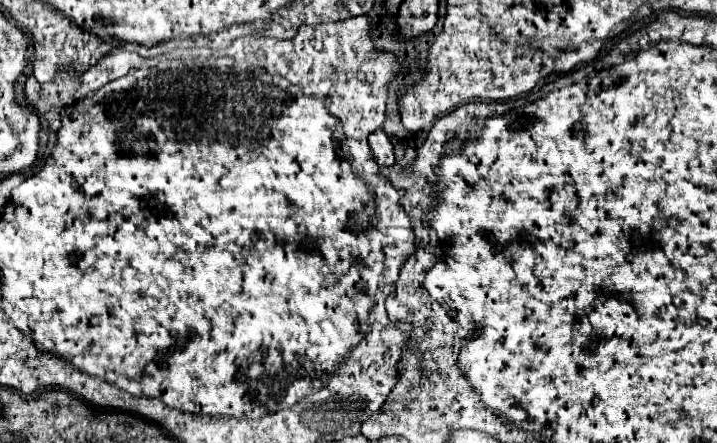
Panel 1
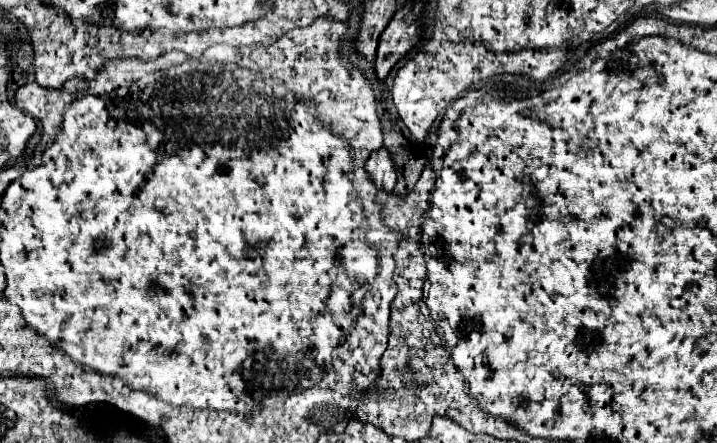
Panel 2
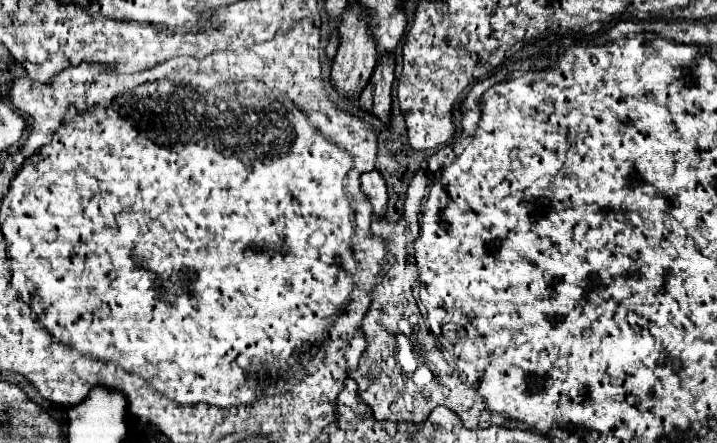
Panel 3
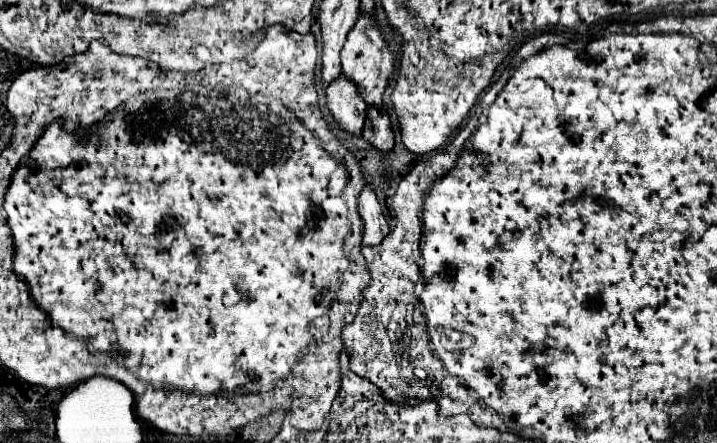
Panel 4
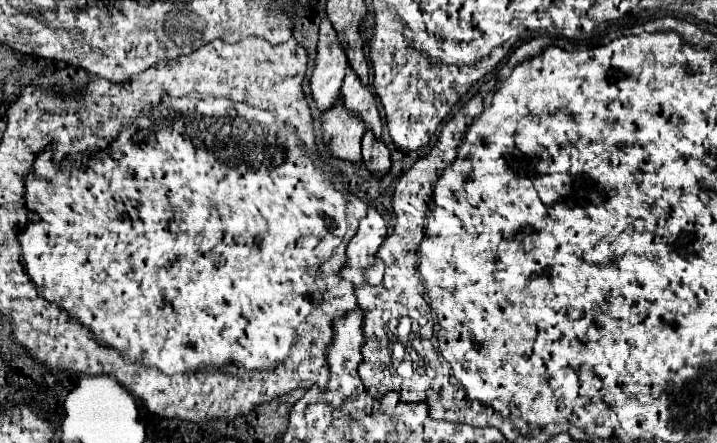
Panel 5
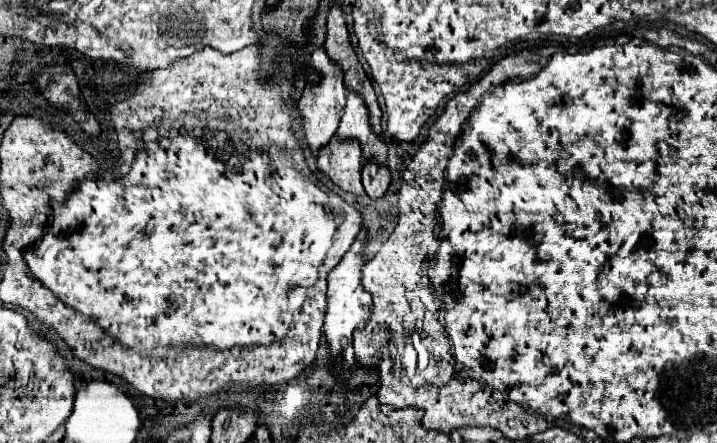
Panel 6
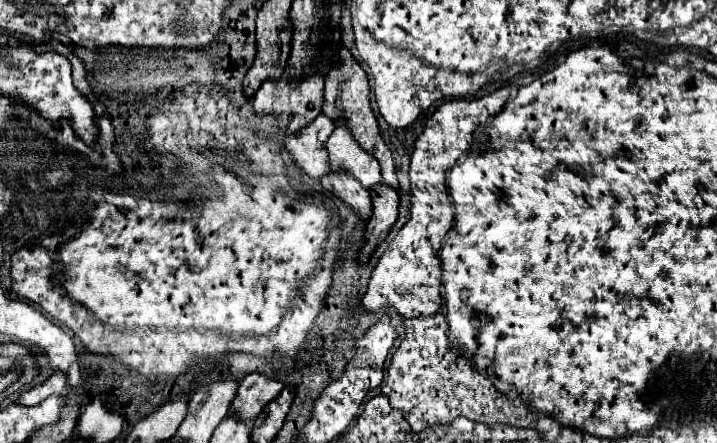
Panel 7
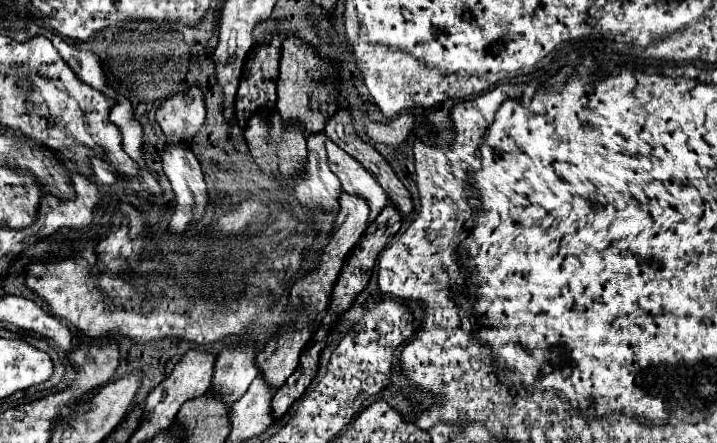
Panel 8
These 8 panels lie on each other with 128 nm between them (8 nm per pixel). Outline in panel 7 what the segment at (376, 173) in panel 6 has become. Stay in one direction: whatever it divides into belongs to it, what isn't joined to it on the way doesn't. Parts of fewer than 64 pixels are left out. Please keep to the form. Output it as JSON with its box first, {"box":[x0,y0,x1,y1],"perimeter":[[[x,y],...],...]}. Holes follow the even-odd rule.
{"box":[356,182,400,264],"perimeter":[[[384,182],[380,186],[376,186],[370,194],[372,194],[374,214],[366,224],[366,234],[364,234],[366,246],[358,252],[358,258],[356,258],[360,264],[366,264],[370,260],[370,256],[374,254],[376,246],[386,240],[388,232],[396,224],[398,206],[400,206],[400,196]]]}

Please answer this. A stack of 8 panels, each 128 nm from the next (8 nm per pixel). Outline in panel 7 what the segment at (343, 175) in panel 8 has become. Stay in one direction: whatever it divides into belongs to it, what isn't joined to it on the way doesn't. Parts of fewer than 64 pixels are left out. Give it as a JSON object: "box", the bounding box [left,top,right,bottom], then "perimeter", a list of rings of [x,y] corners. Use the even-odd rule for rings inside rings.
{"box":[326,122,382,190],"perimeter":[[[338,122],[336,130],[326,140],[326,150],[330,158],[330,168],[334,172],[344,170],[352,174],[366,190],[372,190],[382,182],[380,164],[374,156],[364,152],[352,138],[350,130],[346,130],[344,122]]]}

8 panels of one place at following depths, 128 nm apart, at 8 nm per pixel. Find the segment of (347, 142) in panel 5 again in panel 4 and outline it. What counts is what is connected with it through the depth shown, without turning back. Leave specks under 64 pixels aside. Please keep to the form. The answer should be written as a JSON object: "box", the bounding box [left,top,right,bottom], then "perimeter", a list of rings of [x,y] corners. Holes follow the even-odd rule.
{"box":[326,76,366,136],"perimeter":[[[340,76],[336,82],[332,82],[326,88],[326,104],[342,130],[354,136],[362,132],[366,118],[366,104],[358,94],[358,88],[350,80]]]}

